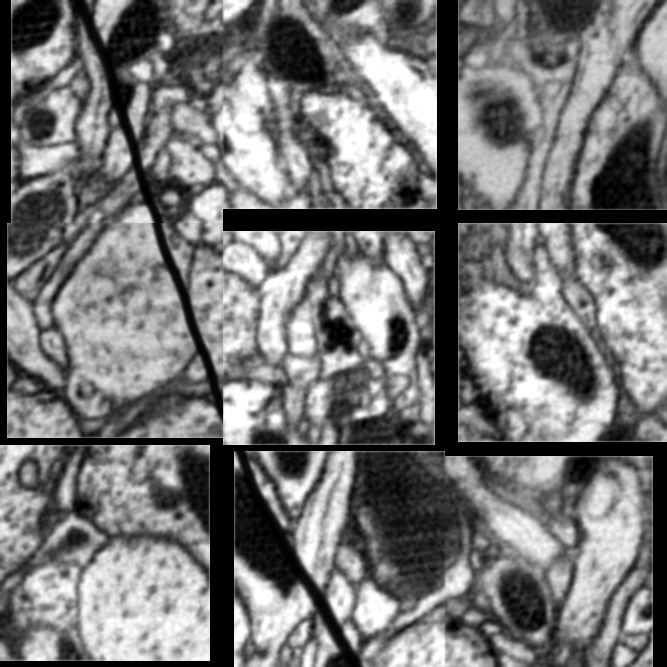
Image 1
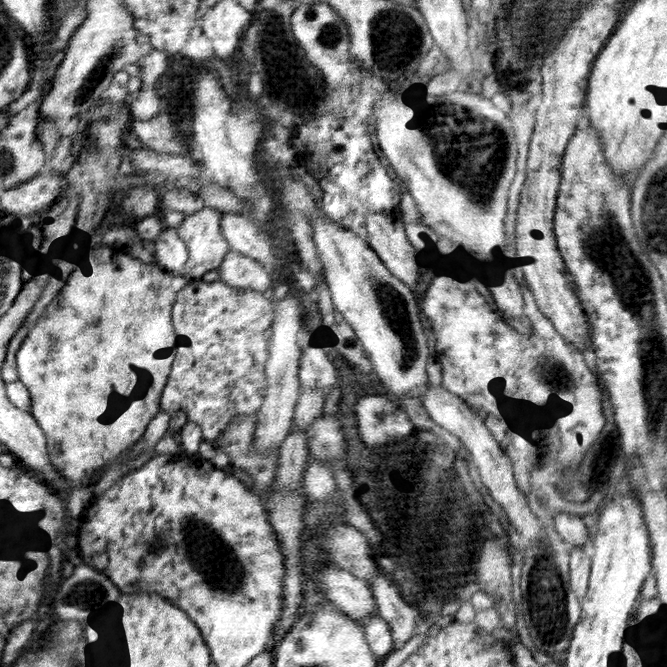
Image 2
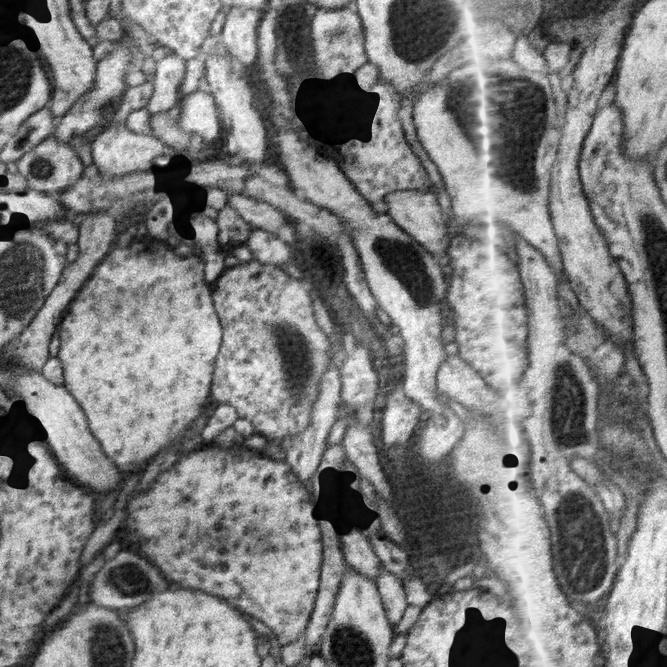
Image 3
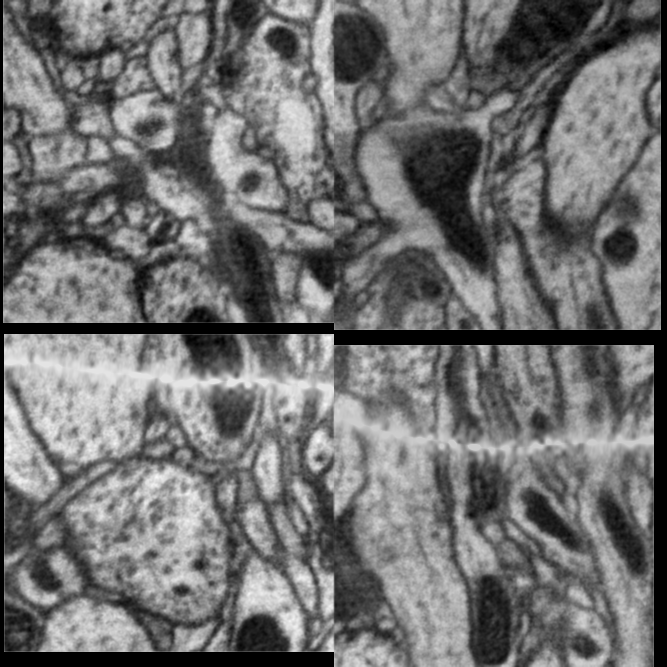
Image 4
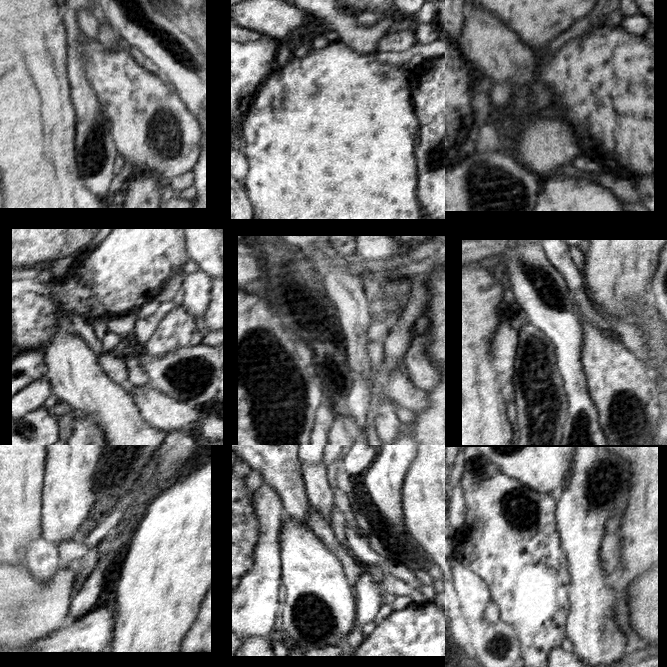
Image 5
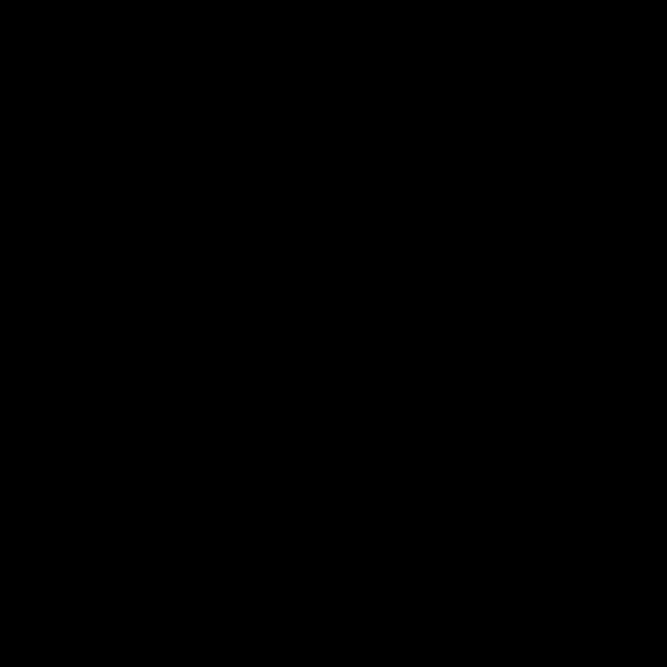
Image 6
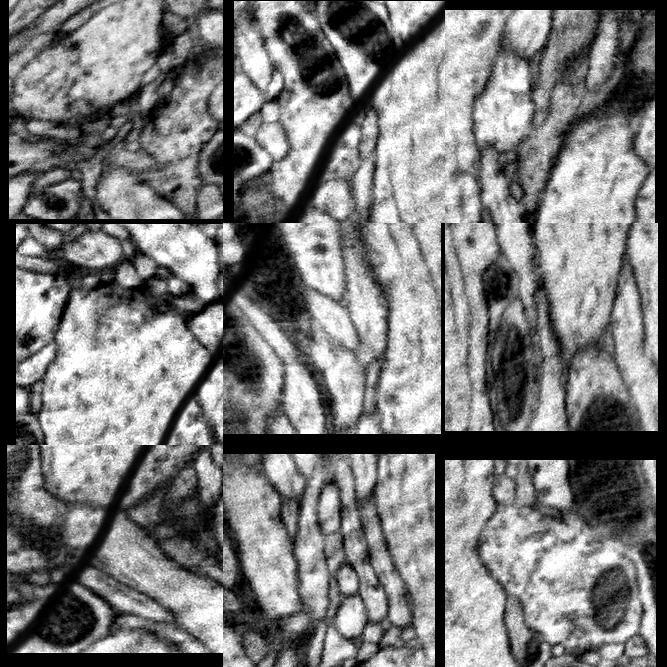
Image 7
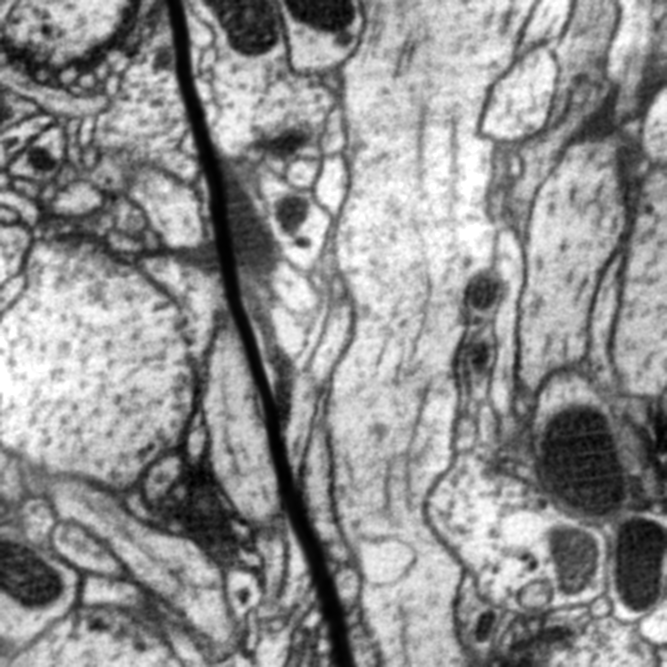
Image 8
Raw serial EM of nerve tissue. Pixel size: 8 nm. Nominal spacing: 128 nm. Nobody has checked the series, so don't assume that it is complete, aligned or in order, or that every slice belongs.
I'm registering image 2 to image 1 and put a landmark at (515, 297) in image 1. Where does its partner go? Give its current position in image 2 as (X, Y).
(502, 320)

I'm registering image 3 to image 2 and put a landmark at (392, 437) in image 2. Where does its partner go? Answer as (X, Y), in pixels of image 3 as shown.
(410, 416)

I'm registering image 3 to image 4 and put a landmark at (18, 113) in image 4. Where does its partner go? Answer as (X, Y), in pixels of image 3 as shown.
(78, 121)

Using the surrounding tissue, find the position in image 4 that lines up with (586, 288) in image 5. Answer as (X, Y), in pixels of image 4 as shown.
(525, 265)

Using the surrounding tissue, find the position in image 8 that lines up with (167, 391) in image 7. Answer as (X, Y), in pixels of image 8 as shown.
(125, 331)

